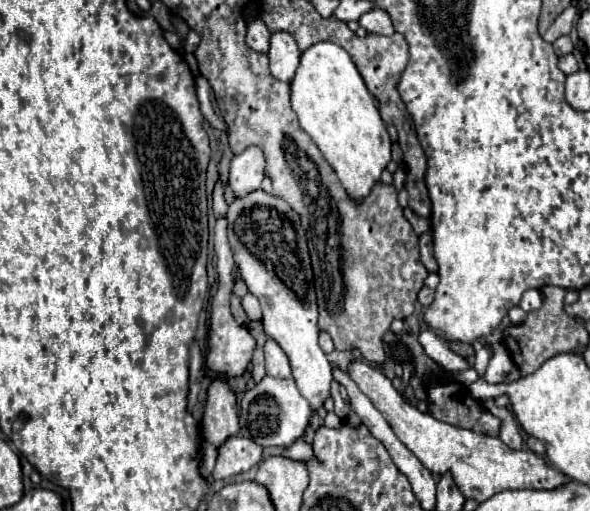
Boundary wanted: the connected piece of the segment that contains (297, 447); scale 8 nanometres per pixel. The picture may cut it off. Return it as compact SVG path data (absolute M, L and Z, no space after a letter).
M297 441L297 443L293 443L289 449L285 449L283 455L285 455L285 457L287 457L287 455L313 455L313 451L311 451L311 445L309 445L309 443Z

